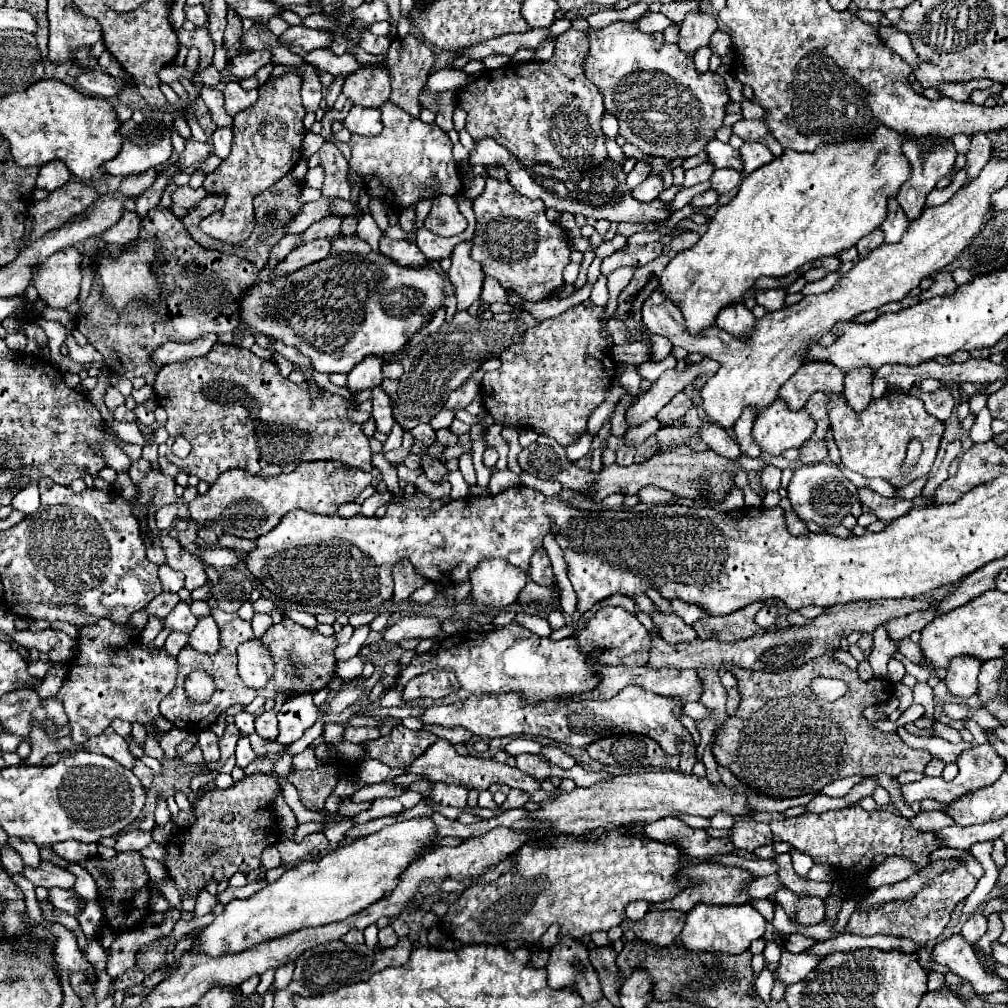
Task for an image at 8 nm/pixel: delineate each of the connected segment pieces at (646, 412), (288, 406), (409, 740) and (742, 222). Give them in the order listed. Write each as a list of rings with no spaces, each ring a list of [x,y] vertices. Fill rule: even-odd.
[[[701,360],[697,364],[689,364],[683,372],[667,370],[655,380],[645,396],[639,396],[637,402],[627,412],[627,422],[631,426],[639,426],[641,422],[657,416],[657,412],[689,382],[693,382],[701,374],[715,374],[719,370],[719,362],[715,360]]]
[[[217,344],[207,356],[189,358],[187,362],[175,362],[163,366],[155,380],[155,392],[159,404],[165,408],[167,420],[167,460],[173,462],[181,472],[195,474],[199,480],[213,484],[217,476],[231,468],[247,470],[255,476],[277,476],[295,470],[301,462],[313,460],[341,460],[353,468],[371,472],[371,448],[369,438],[363,434],[363,424],[349,420],[349,410],[357,408],[355,400],[341,400],[341,396],[321,390],[319,398],[311,398],[309,384],[293,384],[283,378],[279,366],[273,360],[261,360],[251,350],[239,346]],[[177,436],[191,442],[193,450],[185,460],[171,454],[171,446]]]
[[[397,726],[389,736],[381,736],[379,740],[371,740],[363,744],[367,758],[381,760],[391,768],[407,768],[411,762],[421,756],[433,742],[437,740],[435,734],[427,730],[413,732],[405,726]]]
[[[881,124],[863,140],[825,142],[813,154],[787,148],[781,158],[773,158],[773,162],[745,176],[737,196],[715,212],[701,240],[693,248],[677,254],[661,274],[663,294],[679,302],[689,332],[699,336],[701,330],[715,322],[721,308],[741,302],[741,296],[751,290],[757,278],[787,276],[805,262],[839,256],[841,250],[855,246],[859,238],[881,226],[887,216],[887,200],[895,198],[899,188],[909,180],[911,164],[901,150],[907,140],[917,138]]]

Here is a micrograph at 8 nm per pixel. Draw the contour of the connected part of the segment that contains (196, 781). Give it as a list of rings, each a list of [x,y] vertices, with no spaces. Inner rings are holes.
[[[212,771],[195,776],[191,781],[191,785],[193,785],[193,792],[197,792],[201,788],[204,788],[210,781],[214,781],[218,774],[219,772]]]

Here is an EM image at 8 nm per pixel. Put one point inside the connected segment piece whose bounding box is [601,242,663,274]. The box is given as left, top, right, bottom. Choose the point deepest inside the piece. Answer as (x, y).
(635, 256)

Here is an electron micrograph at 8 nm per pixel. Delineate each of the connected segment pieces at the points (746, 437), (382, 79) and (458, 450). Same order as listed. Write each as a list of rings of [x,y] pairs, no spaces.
[[[747,406],[747,410],[743,410],[743,414],[739,416],[739,420],[737,420],[737,424],[735,424],[737,444],[739,444],[741,452],[743,452],[745,456],[751,456],[751,458],[755,458],[755,456],[761,454],[761,450],[759,450],[759,446],[757,446],[757,442],[753,440],[753,434],[751,434],[755,416],[757,416],[755,410],[751,410],[751,406]]]
[[[381,66],[361,68],[345,80],[343,94],[357,106],[379,108],[391,96],[389,74]]]
[[[469,441],[465,445],[457,443],[454,446],[445,448],[443,452],[443,457],[445,459],[459,458],[462,454],[469,452],[471,448],[472,448],[472,441]]]

